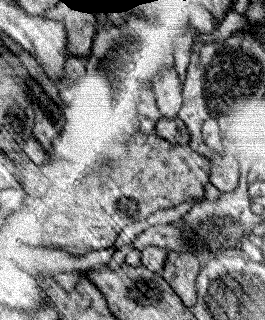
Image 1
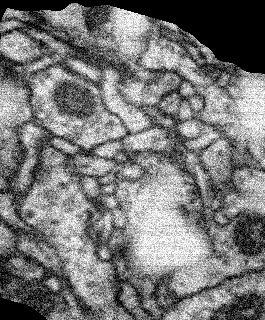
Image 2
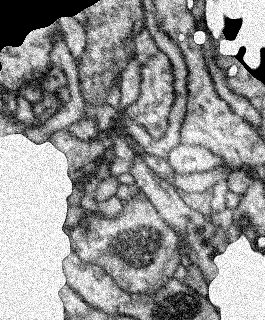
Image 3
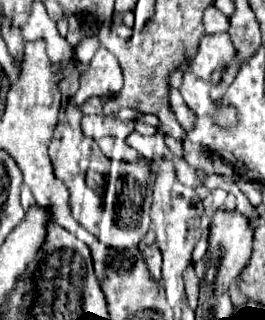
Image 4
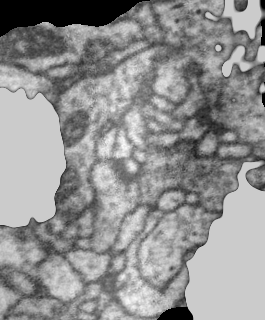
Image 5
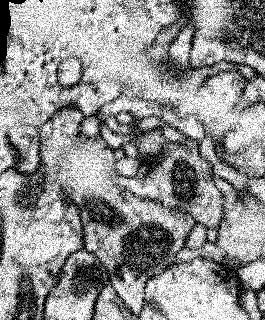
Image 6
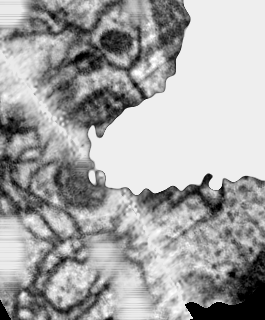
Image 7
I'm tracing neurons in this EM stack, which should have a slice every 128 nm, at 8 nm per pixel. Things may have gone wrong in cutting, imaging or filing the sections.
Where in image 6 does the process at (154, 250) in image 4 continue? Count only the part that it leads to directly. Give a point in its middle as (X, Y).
(150, 315)

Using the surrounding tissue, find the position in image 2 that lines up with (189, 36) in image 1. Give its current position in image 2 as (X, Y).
(17, 125)

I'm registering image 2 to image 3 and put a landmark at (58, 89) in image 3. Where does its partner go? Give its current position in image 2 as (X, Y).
(6, 175)

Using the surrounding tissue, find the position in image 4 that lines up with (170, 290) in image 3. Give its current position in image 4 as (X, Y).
(129, 244)

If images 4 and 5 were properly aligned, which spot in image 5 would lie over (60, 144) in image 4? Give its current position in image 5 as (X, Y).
(96, 95)

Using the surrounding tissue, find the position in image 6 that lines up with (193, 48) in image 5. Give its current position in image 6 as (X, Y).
(48, 70)

